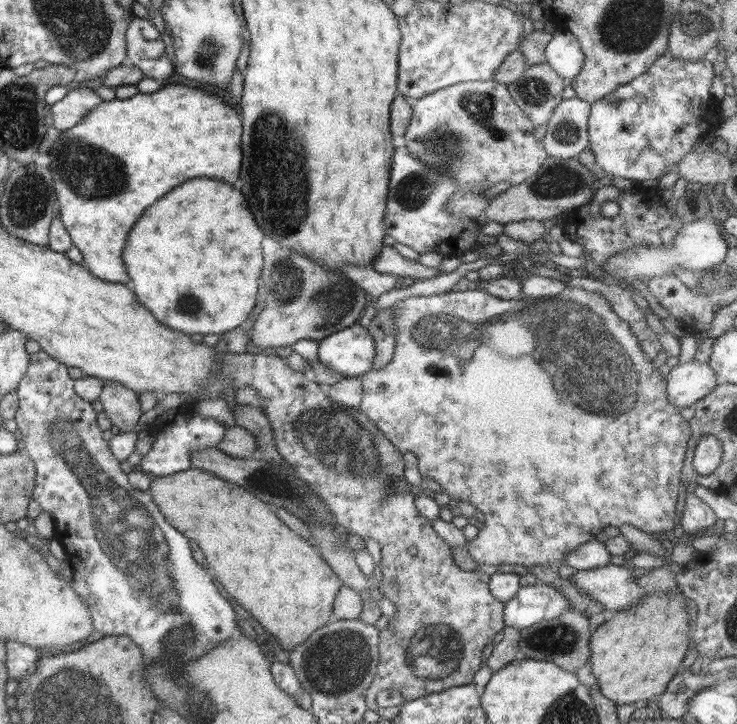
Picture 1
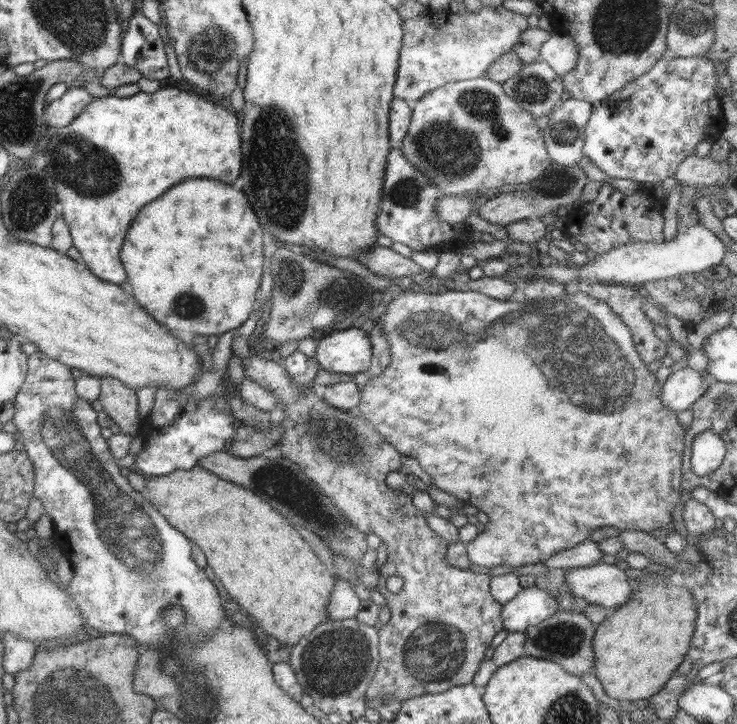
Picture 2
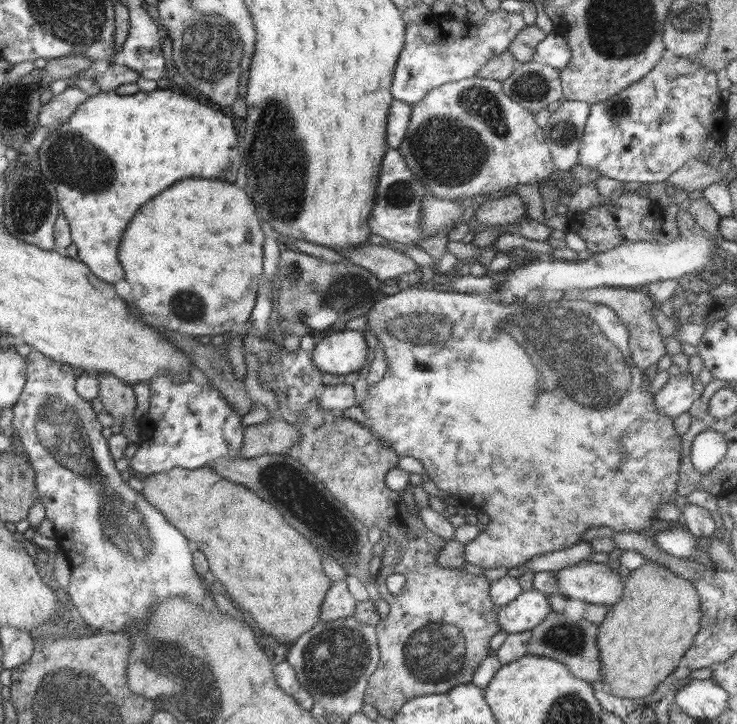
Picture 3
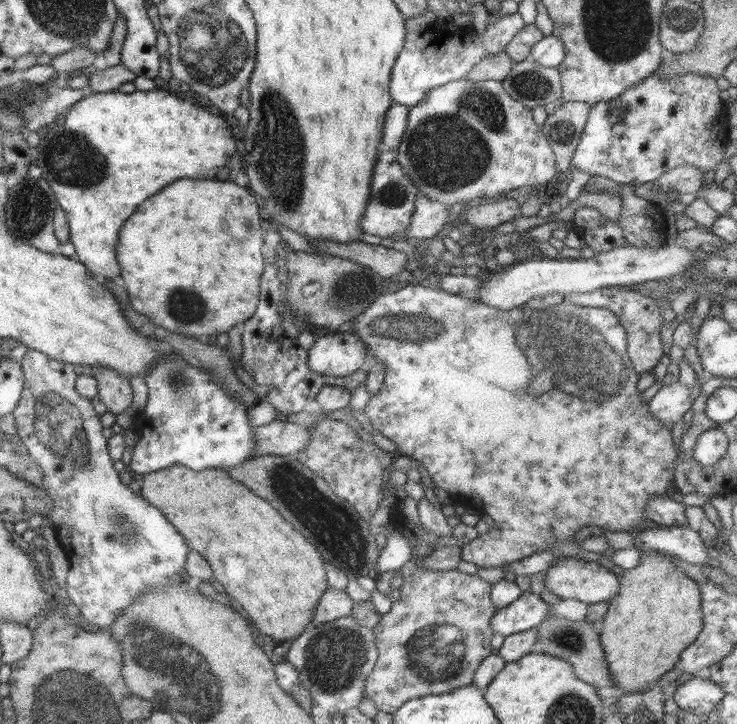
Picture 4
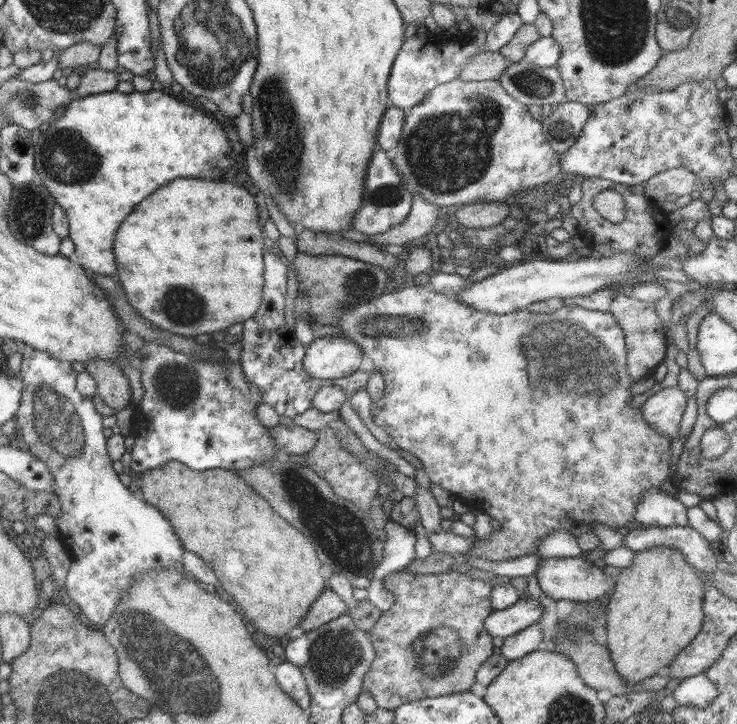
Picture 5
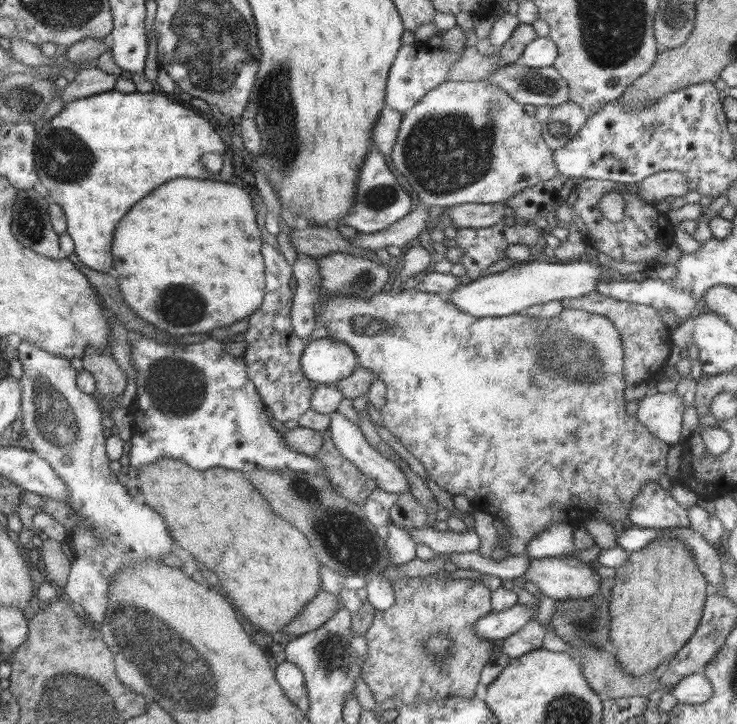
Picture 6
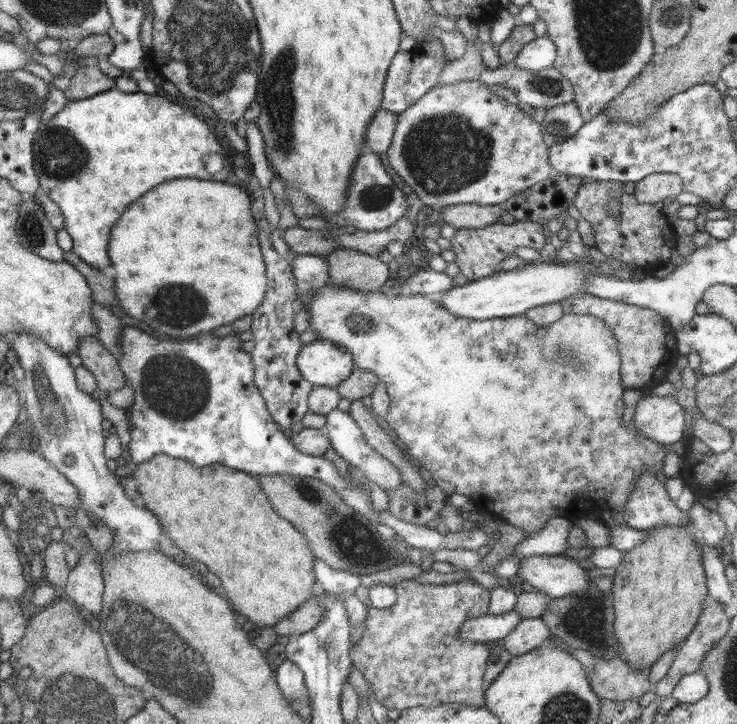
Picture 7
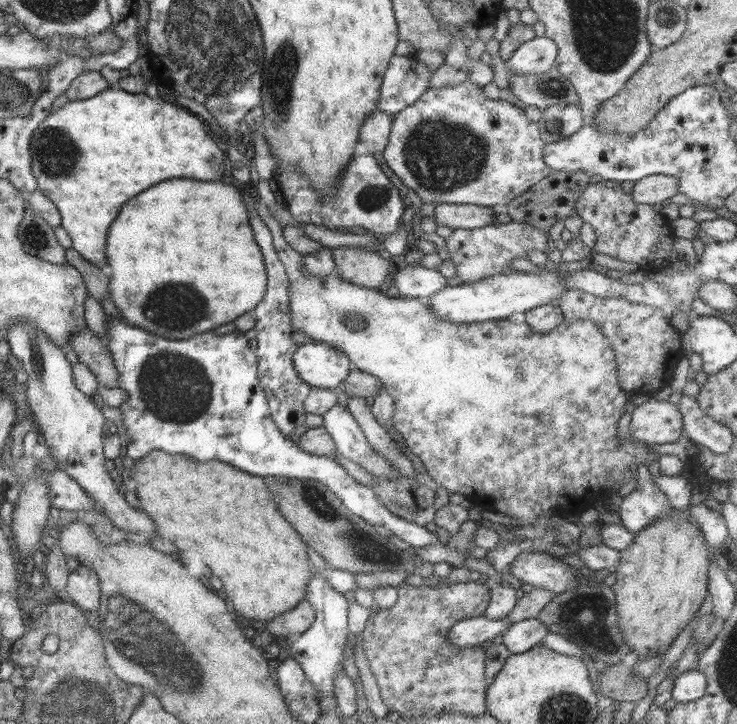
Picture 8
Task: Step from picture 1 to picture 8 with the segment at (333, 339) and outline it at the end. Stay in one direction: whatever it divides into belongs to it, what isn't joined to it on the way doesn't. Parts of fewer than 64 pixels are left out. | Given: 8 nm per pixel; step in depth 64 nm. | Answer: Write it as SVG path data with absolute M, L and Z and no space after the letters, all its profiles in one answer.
M313 341L299 345L293 352L292 361L299 378L316 389L337 388L351 369L343 351Z

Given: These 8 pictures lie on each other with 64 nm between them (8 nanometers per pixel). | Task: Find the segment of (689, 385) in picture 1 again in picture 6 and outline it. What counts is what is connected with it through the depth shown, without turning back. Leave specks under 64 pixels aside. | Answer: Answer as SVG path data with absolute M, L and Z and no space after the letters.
M675 391L665 393L651 392L638 402L636 419L649 433L666 445L681 442L681 416L684 406Z

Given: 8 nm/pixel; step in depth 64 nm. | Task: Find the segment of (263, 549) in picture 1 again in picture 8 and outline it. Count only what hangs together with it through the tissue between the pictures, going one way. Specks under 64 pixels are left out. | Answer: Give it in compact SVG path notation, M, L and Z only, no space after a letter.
M161 450L147 452L143 458L136 459L126 477L135 481L136 496L142 511L153 521L155 532L175 546L179 542L179 548L187 544L185 548L188 549L181 558L187 574L197 579L204 574L204 569L210 570L210 574L223 582L225 594L235 612L245 618L269 621L304 600L310 574L308 546L281 518L272 495L265 488L263 477L241 472L221 460L197 462L189 456L167 454Z

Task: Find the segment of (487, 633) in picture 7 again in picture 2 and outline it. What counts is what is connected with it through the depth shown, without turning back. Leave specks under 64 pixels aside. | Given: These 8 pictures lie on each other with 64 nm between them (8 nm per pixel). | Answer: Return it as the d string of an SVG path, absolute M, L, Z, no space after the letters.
M538 587L522 588L500 610L502 628L506 631L525 632L530 626L559 611L555 596Z

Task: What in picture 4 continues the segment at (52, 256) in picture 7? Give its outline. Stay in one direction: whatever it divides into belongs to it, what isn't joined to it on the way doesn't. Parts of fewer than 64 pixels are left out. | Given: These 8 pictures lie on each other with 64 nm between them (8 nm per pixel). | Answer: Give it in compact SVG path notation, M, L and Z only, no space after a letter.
M30 173L23 179L12 180L8 202L5 203L7 227L11 236L44 253L58 253L60 246L53 232L53 215L58 204L51 187L38 174Z

